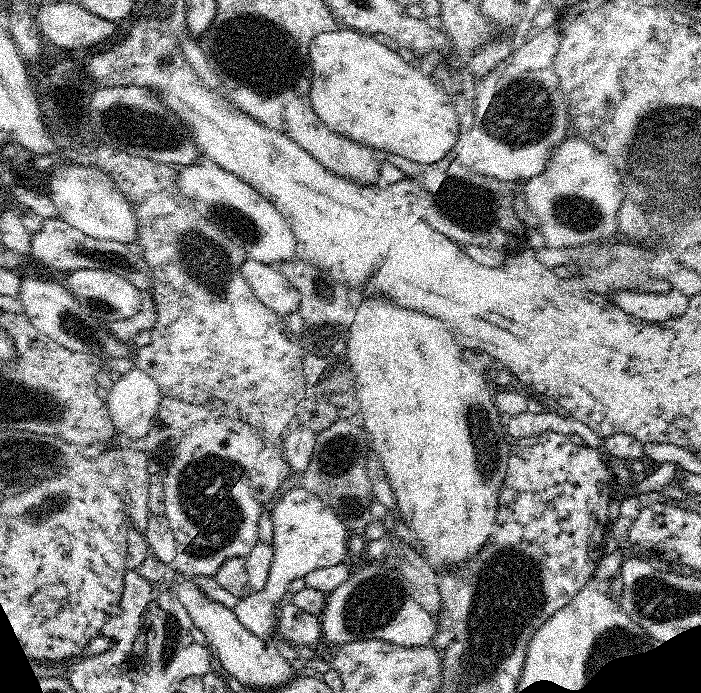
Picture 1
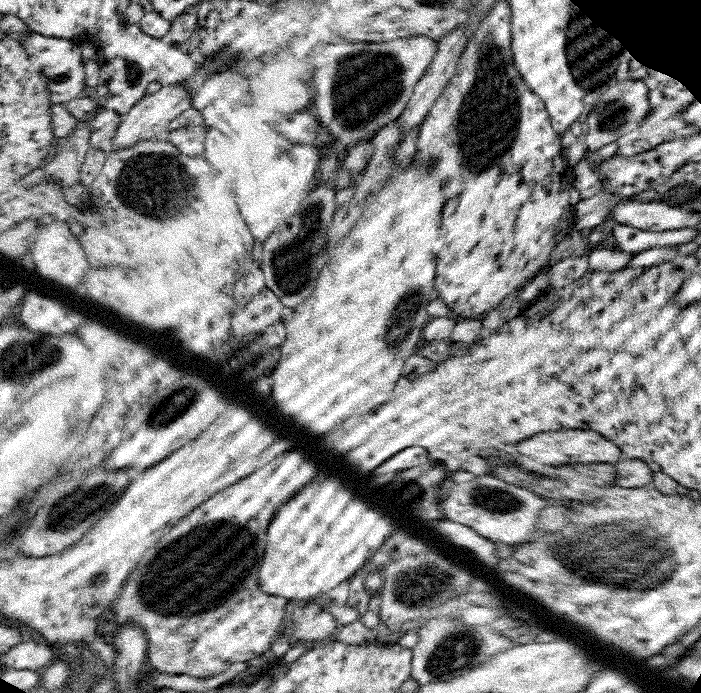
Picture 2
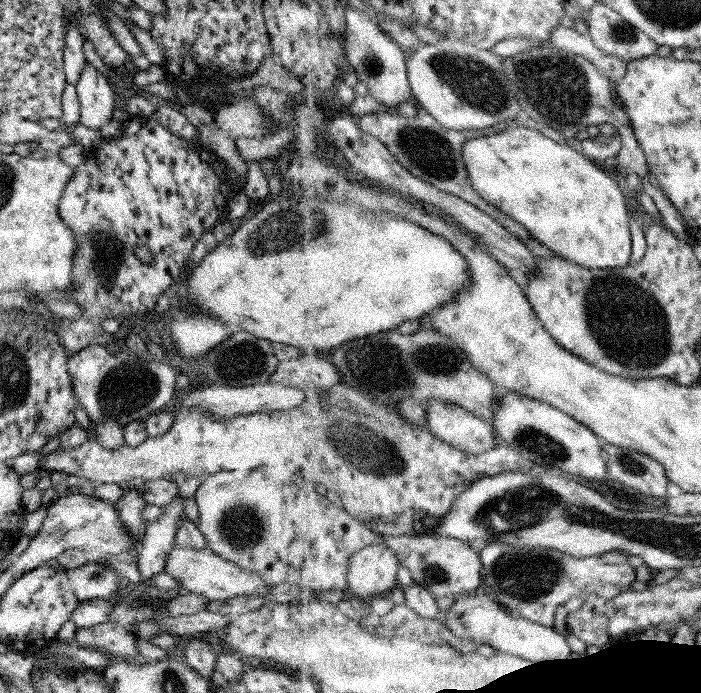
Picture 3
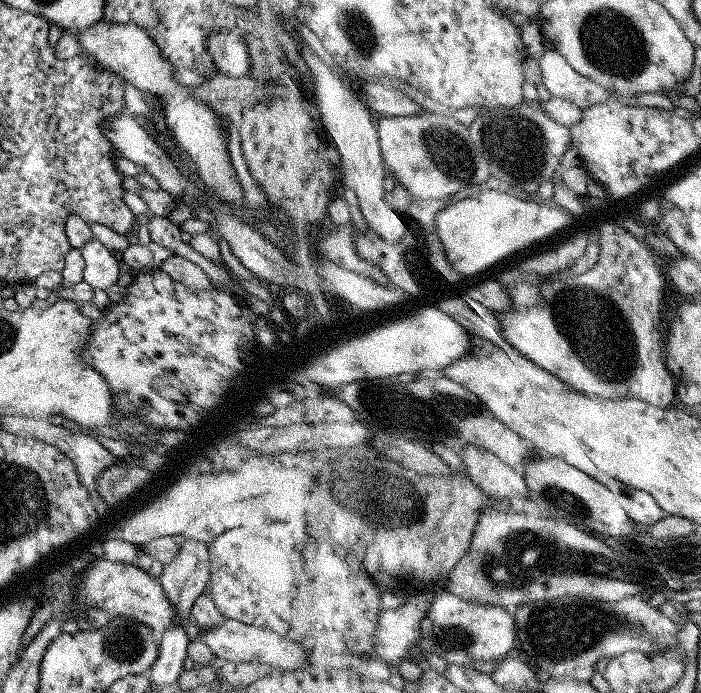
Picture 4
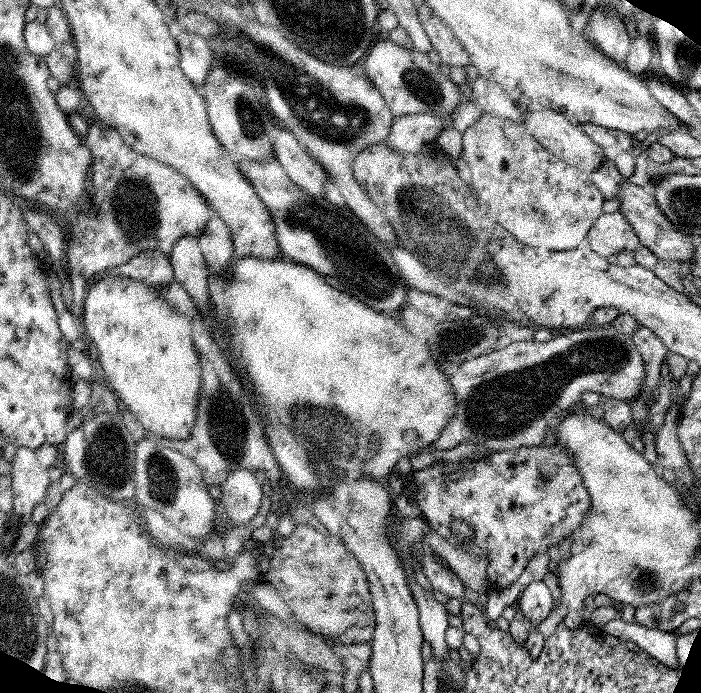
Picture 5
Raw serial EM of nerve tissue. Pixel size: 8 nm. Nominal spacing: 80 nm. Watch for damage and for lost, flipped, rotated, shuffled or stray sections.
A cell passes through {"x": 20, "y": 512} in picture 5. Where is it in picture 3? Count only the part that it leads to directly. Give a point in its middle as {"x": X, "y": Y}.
{"x": 610, "y": 31}

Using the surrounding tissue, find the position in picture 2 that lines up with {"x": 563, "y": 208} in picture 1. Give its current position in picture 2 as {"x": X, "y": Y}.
{"x": 483, "y": 503}

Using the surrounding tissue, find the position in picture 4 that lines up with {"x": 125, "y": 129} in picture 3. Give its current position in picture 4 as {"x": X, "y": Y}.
{"x": 128, "y": 279}

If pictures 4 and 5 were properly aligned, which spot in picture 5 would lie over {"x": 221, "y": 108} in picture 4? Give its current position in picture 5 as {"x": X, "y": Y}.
{"x": 369, "y": 668}

